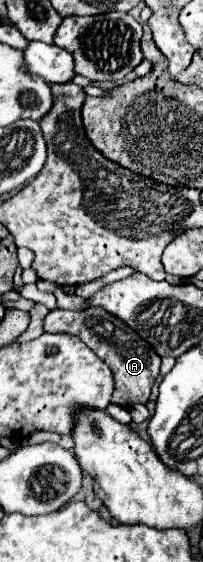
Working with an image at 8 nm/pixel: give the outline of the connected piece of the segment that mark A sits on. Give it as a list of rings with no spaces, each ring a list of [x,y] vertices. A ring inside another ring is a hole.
[[[90,307],[86,311],[50,311],[44,317],[44,331],[48,333],[68,333],[80,337],[80,341],[90,347],[114,373],[114,393],[112,403],[120,407],[130,407],[134,403],[148,403],[152,385],[160,375],[160,357],[156,351],[124,321],[100,307]]]

